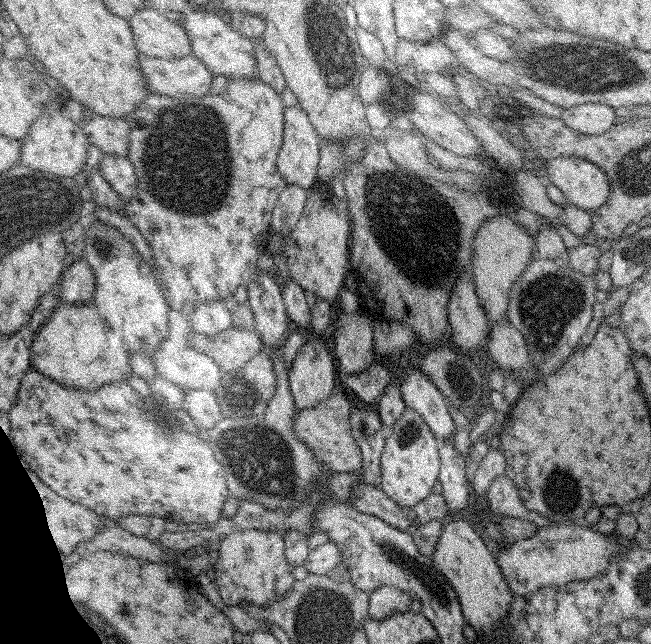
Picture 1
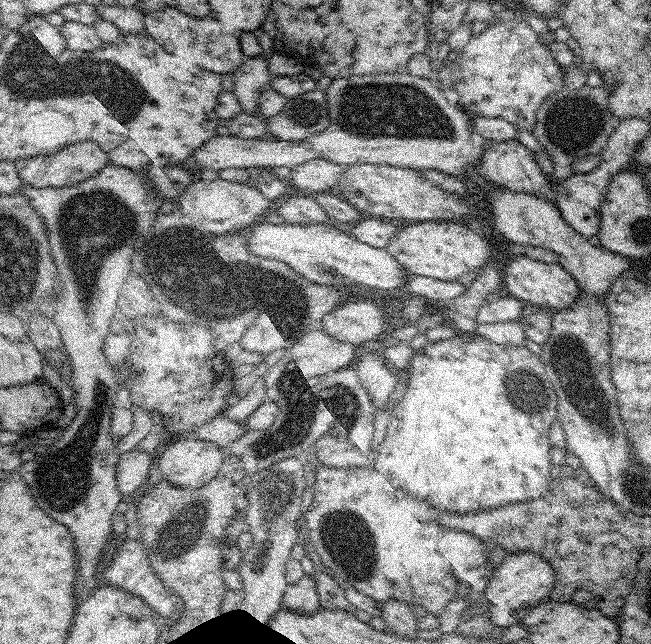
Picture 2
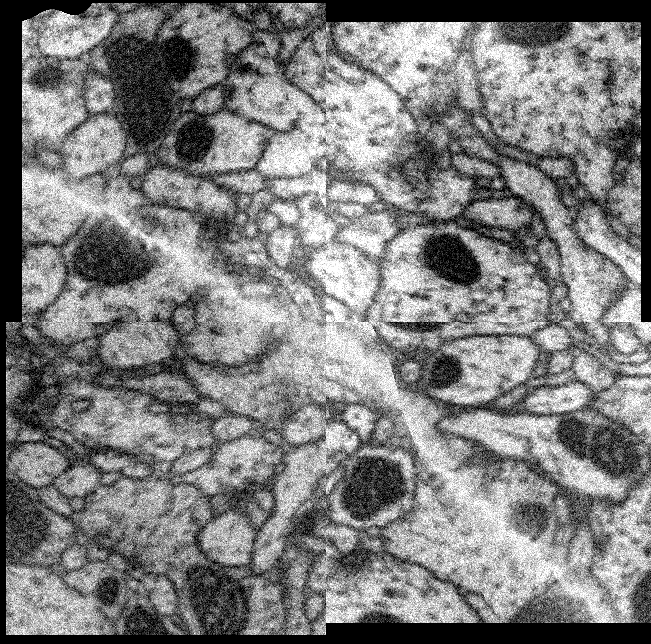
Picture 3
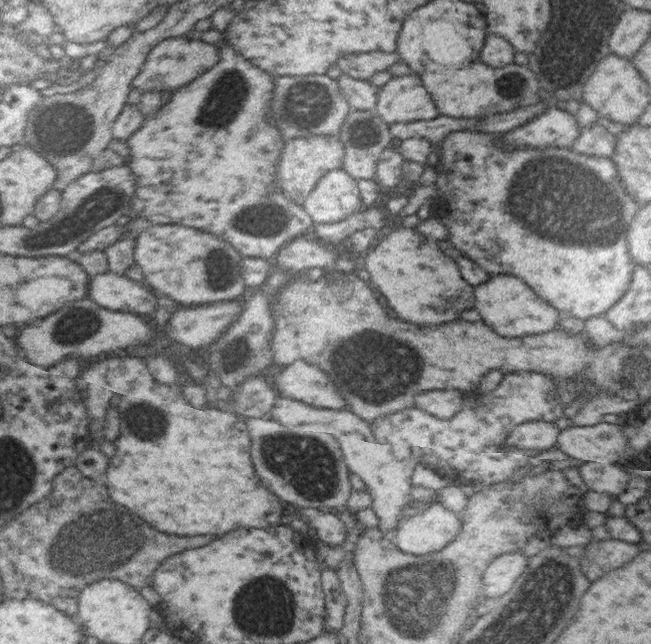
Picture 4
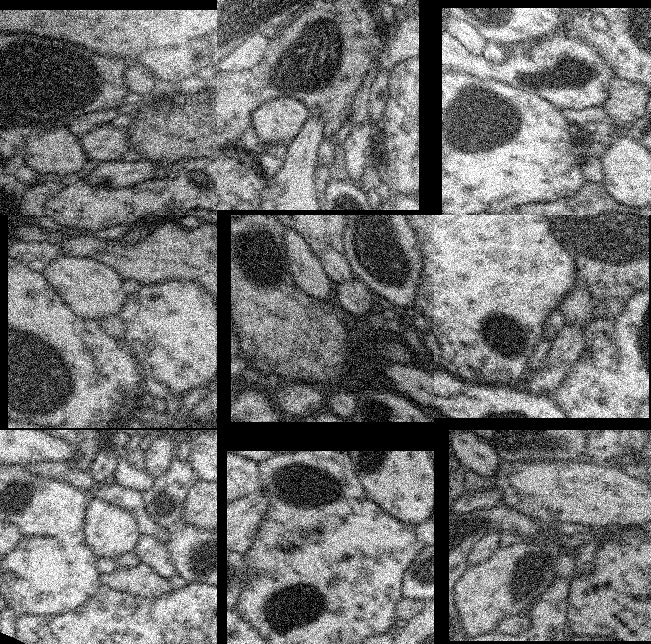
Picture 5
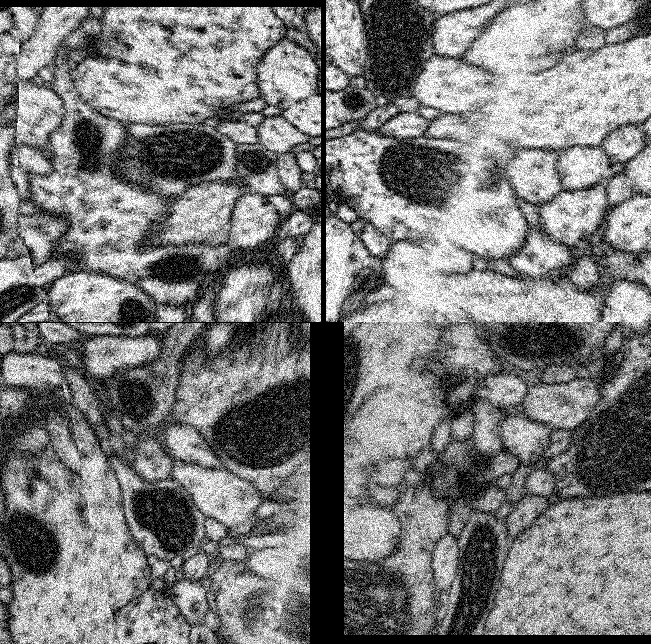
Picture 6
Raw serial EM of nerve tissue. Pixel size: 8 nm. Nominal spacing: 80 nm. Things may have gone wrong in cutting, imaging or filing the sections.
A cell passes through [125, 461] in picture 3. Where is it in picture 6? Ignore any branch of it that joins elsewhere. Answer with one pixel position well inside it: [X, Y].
[505, 392]

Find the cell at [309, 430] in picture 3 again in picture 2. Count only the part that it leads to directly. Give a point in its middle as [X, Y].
[354, 322]

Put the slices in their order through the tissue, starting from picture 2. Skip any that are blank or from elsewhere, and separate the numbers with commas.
2, 1, 6, 4, 5, 3

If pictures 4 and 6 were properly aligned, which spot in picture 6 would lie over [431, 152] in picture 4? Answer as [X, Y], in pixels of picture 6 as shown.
[314, 163]

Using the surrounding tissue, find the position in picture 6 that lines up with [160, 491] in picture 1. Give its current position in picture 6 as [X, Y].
[132, 65]

